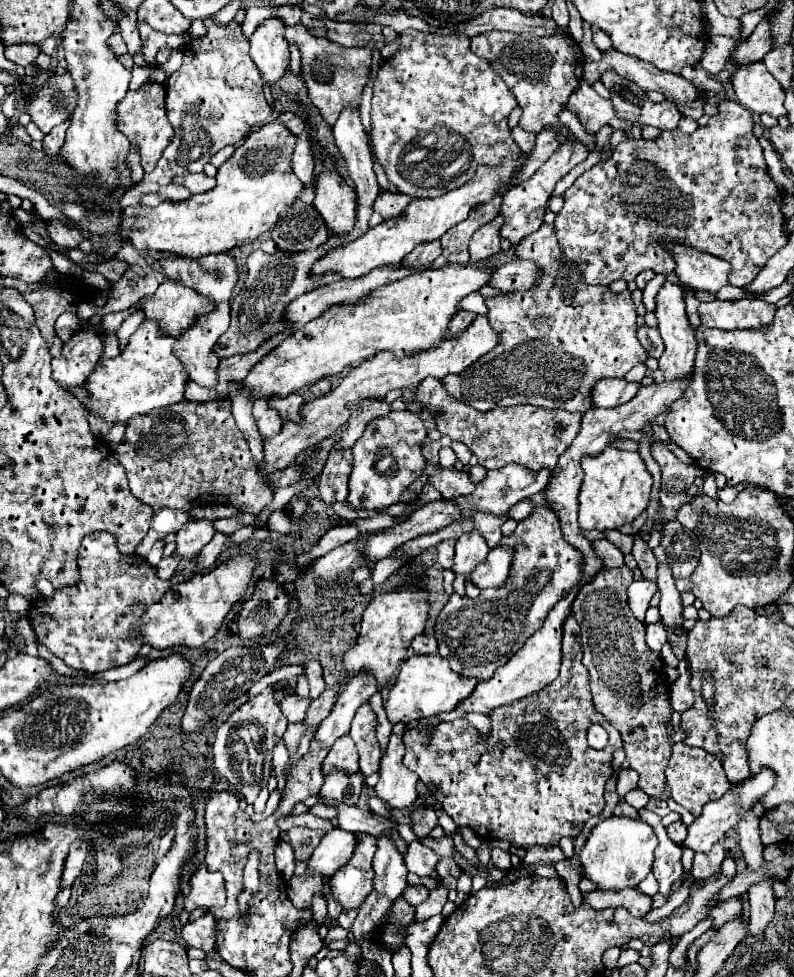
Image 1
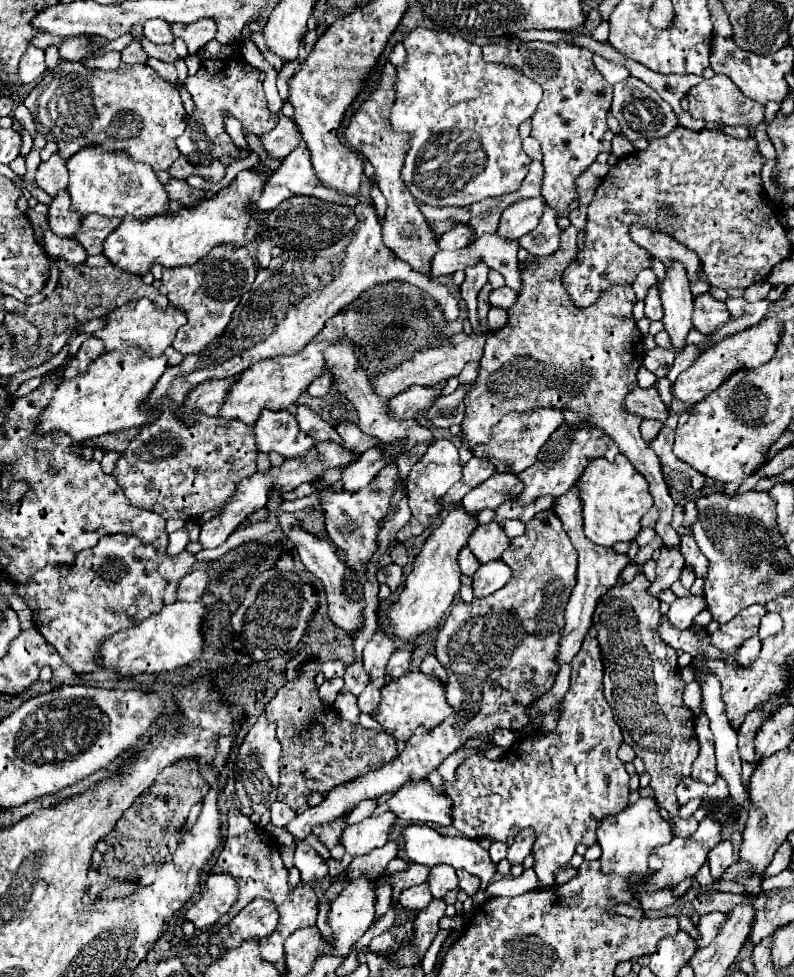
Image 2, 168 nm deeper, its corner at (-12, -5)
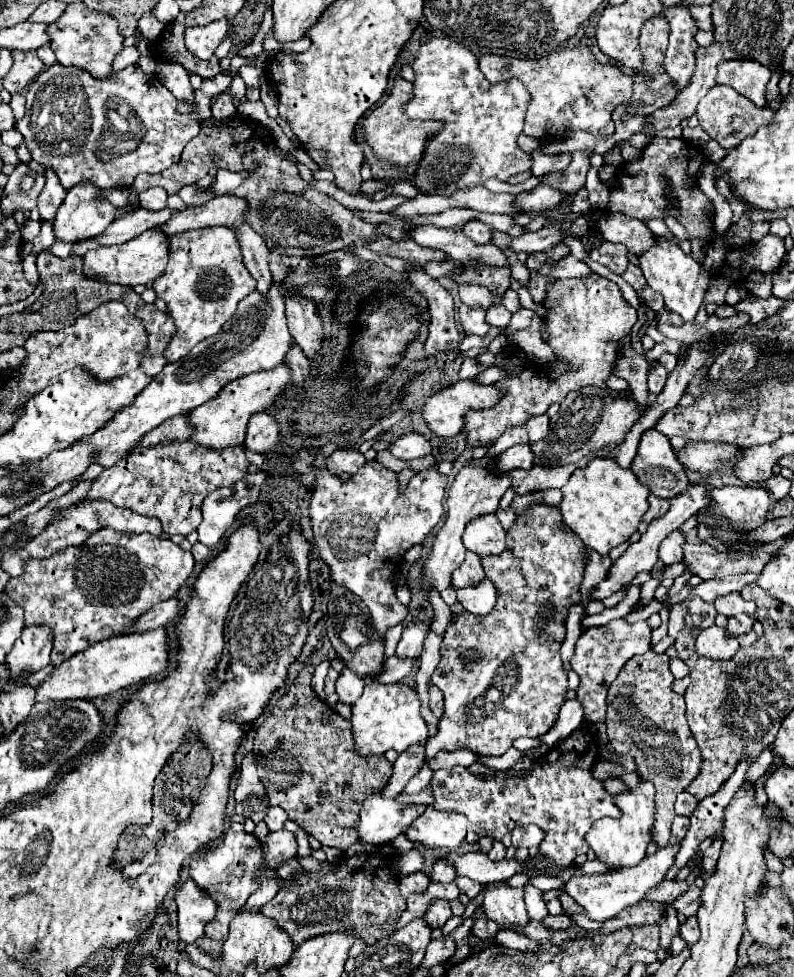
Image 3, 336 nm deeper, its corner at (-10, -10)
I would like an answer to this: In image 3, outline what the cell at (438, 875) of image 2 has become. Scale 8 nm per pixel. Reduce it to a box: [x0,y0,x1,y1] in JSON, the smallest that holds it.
[423,899,451,927]

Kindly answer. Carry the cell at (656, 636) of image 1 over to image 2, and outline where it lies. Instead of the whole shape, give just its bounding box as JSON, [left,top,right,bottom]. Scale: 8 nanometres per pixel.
[667,596,705,630]

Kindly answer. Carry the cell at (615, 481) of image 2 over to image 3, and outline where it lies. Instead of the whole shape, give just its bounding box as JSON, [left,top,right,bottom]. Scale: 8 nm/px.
[559,457,649,555]

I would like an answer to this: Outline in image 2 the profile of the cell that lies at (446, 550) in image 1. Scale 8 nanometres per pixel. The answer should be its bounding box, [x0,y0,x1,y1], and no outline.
[459,546,479,576]

